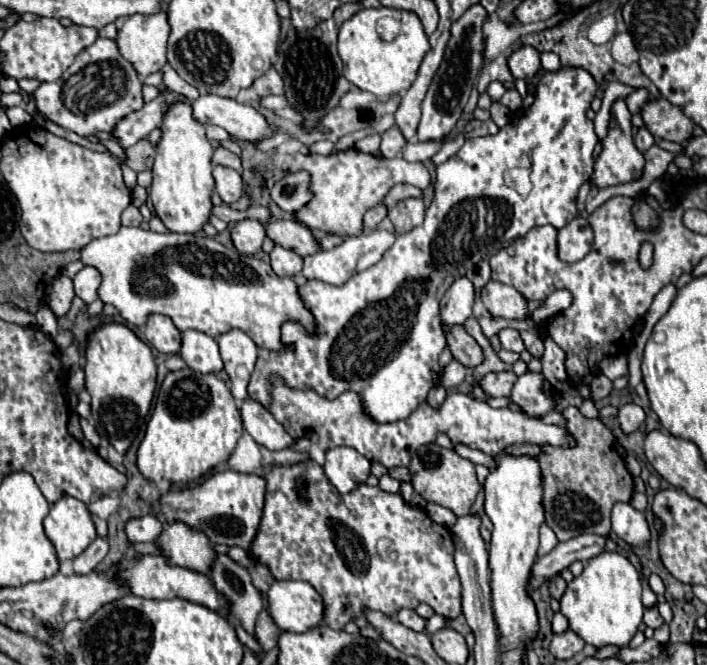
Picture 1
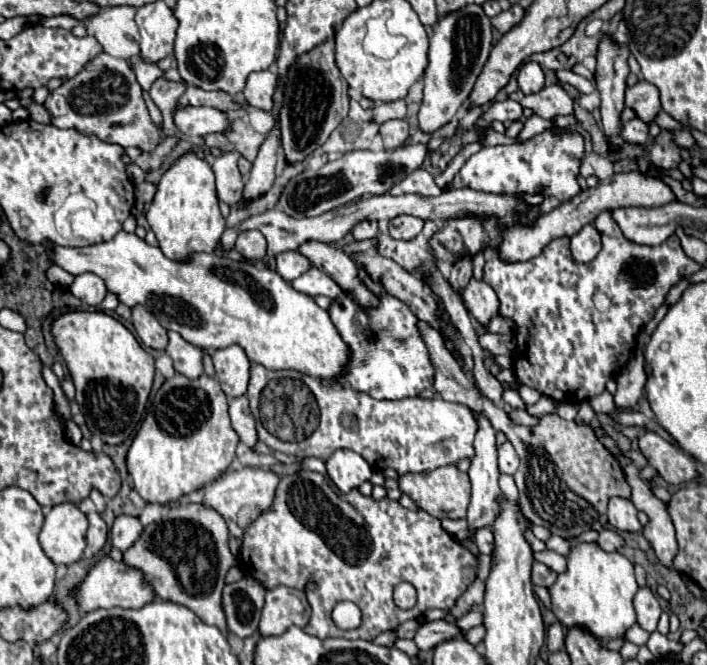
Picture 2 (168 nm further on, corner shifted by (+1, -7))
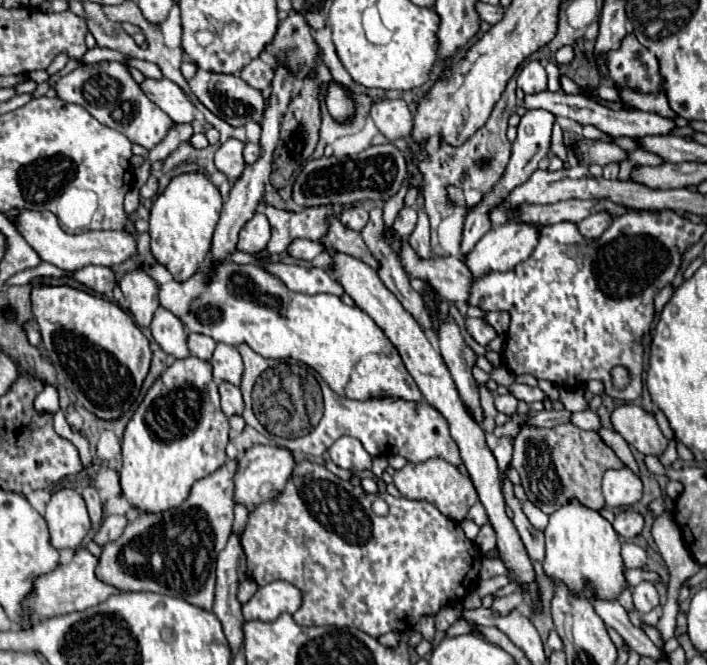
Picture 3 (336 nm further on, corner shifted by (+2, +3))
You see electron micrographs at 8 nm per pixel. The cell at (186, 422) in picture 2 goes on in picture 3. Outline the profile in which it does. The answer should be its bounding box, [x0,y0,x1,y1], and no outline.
[122,356,230,512]

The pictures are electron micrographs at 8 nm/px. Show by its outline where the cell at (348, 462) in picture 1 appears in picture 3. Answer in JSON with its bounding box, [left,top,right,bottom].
[330,436,372,472]

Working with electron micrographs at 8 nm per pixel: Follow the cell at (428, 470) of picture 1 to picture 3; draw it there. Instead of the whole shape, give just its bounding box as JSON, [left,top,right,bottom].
[394,458,478,522]

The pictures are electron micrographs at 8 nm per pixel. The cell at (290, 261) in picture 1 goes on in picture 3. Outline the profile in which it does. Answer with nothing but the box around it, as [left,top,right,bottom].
[288,240,324,260]

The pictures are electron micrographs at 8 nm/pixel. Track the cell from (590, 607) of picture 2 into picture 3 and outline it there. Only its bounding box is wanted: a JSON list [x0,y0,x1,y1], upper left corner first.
[542,502,628,600]

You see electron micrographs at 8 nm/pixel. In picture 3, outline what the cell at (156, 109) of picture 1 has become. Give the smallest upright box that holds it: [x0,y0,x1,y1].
[188,70,266,126]

